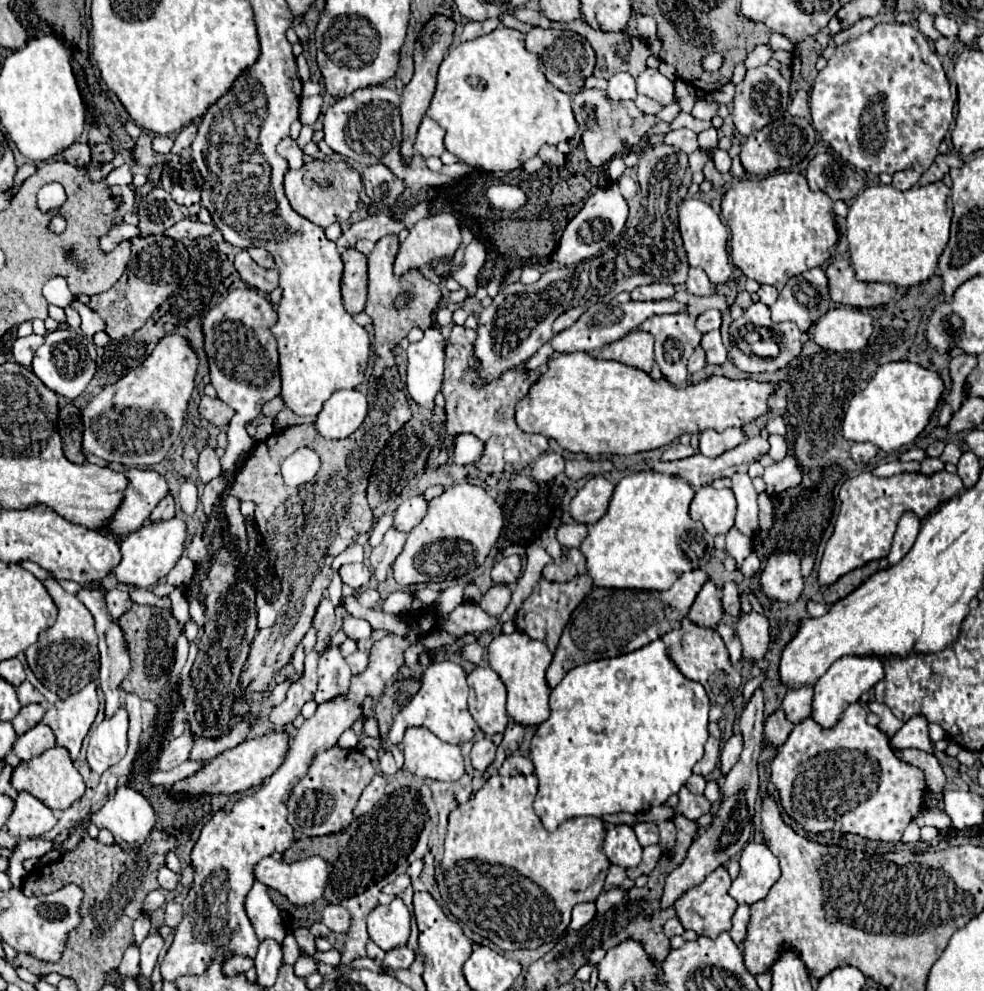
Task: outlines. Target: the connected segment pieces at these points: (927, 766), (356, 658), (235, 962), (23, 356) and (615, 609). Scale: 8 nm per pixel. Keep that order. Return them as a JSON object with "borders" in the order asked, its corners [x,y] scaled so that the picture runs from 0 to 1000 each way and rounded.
{"borders":[[[[919,756],[919,758],[911,758],[911,764],[923,772],[933,774],[939,780],[941,794],[947,796],[949,800],[957,800],[957,794],[961,790],[961,782],[959,782],[953,766],[947,760],[939,760],[933,756]]],[[[362,657],[362,659],[354,661],[352,667],[354,667],[354,671],[356,671],[358,681],[366,681],[366,679],[370,679],[370,677],[374,675],[374,665],[376,665],[376,661],[374,661],[372,657]]],[[[236,966],[230,974],[226,974],[226,984],[244,984],[246,982],[246,976],[248,978],[254,978],[258,974],[258,970],[254,966]]],[[[28,338],[28,340],[22,340],[22,342],[16,342],[14,344],[14,362],[24,368],[24,370],[30,370],[33,368],[33,360],[37,356],[37,352],[41,350],[41,346],[45,346],[45,342],[41,338]]],[[[711,574],[699,576],[687,584],[679,596],[646,596],[646,594],[614,594],[602,592],[596,604],[583,615],[581,625],[573,633],[563,667],[555,679],[557,691],[563,695],[573,681],[593,669],[628,663],[642,659],[683,635],[691,633],[691,627],[699,621],[709,596],[720,586],[720,580]]]]}

